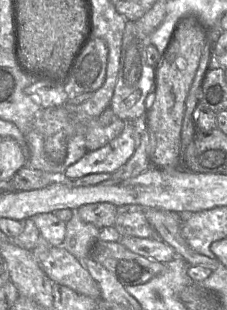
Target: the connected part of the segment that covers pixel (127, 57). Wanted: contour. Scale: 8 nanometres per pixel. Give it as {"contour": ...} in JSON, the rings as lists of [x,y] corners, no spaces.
{"contour":[[[126,20],[116,84],[109,105],[110,109],[121,120],[134,120],[142,115],[143,101],[154,77],[154,67],[149,66],[146,62],[145,49],[148,45],[149,35],[146,35],[137,26],[136,21]]]}

